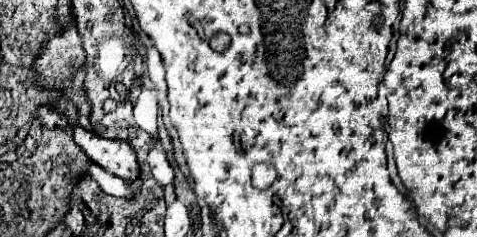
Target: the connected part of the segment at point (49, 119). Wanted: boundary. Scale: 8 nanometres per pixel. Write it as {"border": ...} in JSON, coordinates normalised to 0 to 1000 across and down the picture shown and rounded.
{"border":[[[86,451],[78,485],[82,485],[86,519],[90,519],[94,536],[103,536],[103,544],[115,544],[115,536],[136,544],[136,527],[140,527],[136,494],[132,494],[132,485],[124,485],[124,477],[115,477],[107,451]]]}

